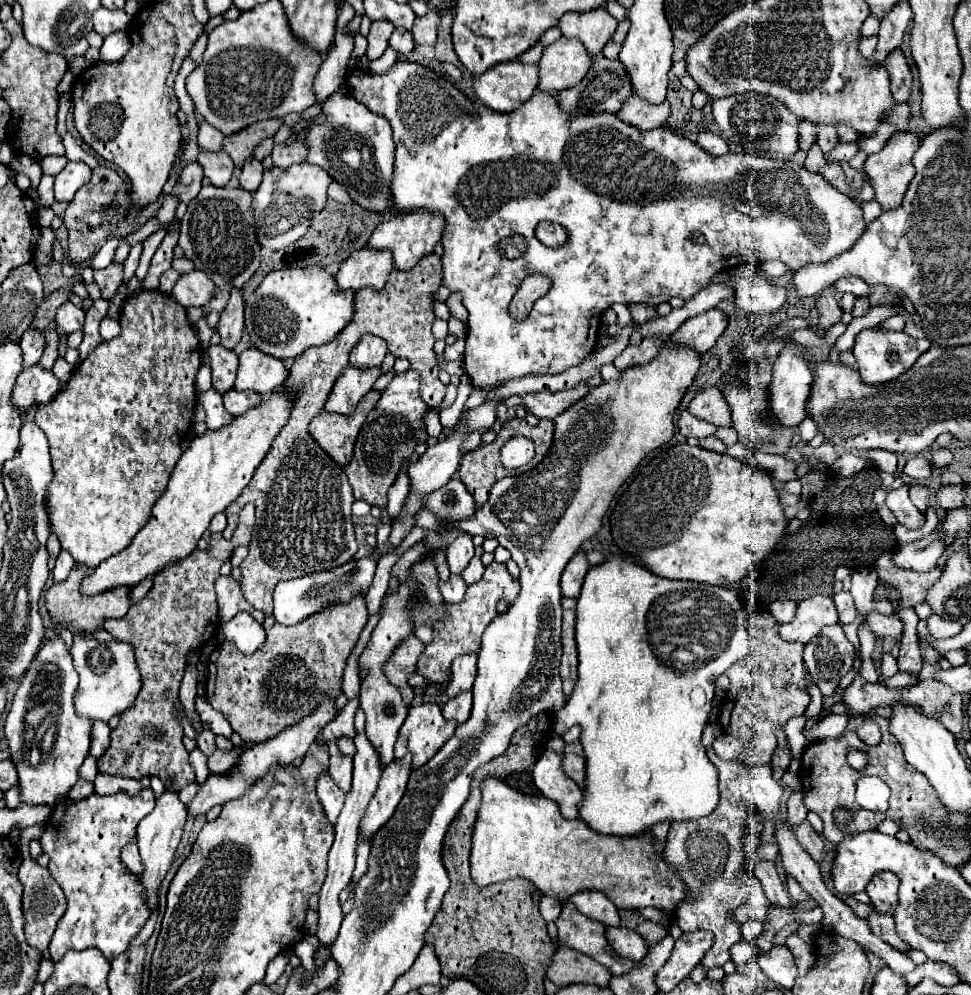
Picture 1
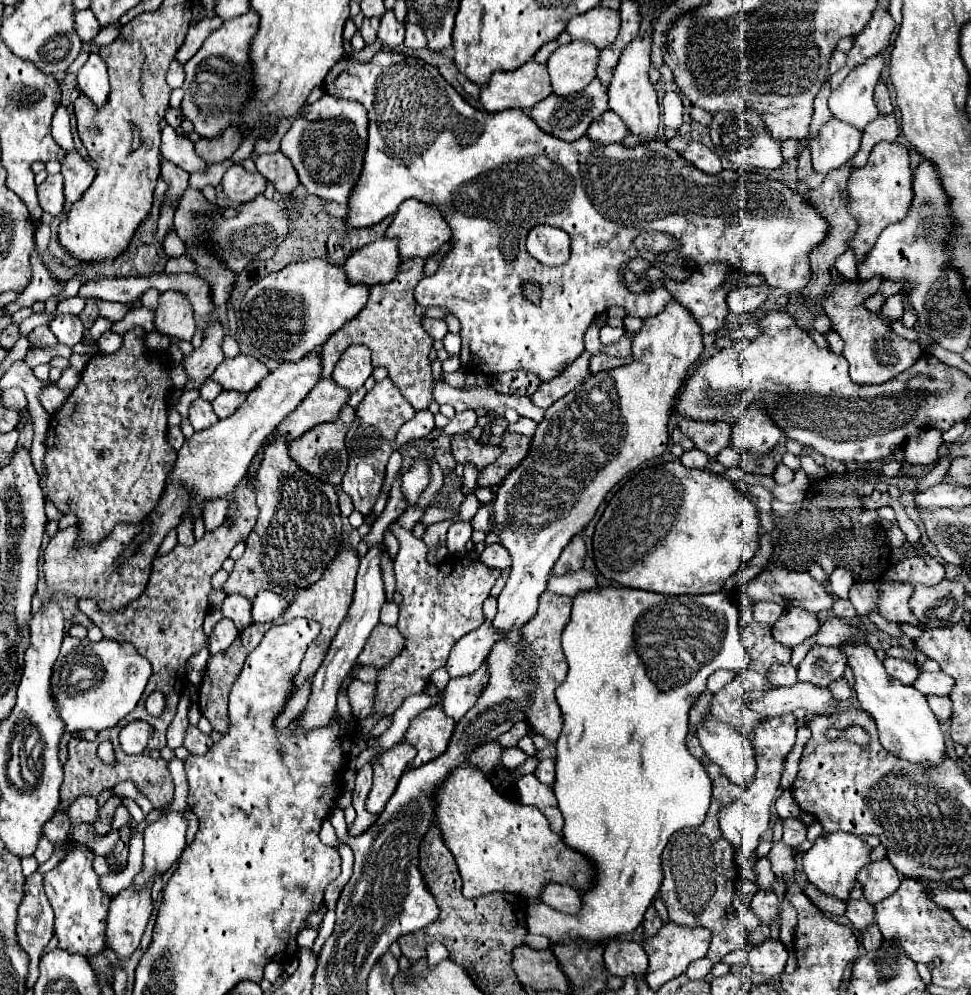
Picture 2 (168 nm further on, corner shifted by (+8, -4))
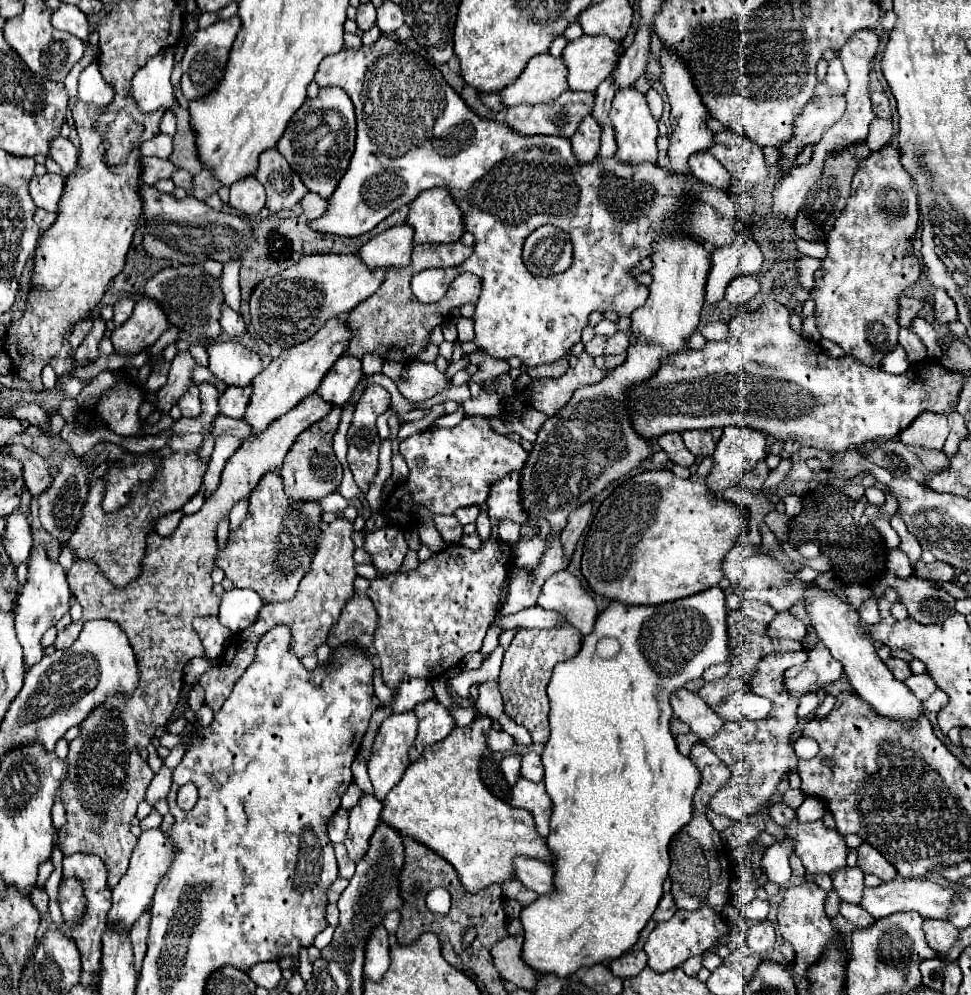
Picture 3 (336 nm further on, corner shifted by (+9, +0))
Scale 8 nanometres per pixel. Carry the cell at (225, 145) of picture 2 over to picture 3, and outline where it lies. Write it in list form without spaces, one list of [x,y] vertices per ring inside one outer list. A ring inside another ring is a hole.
[[[178,107],[174,111],[176,117],[176,133],[174,133],[174,151],[170,155],[170,161],[176,167],[186,169],[188,173],[196,175],[202,171],[202,163],[198,161],[198,153],[194,149],[194,133],[188,125],[188,109],[186,107]]]

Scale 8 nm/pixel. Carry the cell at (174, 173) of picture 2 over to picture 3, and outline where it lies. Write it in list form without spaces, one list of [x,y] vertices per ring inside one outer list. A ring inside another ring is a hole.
[[[144,157],[140,161],[140,177],[142,183],[154,185],[160,179],[170,179],[170,173],[174,173],[174,165],[168,159],[158,159],[158,157]]]

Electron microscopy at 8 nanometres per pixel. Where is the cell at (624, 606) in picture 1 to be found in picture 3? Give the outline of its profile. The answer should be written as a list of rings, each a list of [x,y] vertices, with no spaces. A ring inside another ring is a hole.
[[[710,587],[698,595],[690,595],[672,603],[666,603],[662,607],[636,607],[636,605],[618,605],[618,601],[612,601],[606,611],[600,613],[594,633],[582,641],[582,649],[578,657],[558,663],[554,667],[550,685],[548,685],[548,699],[550,699],[550,739],[542,753],[542,765],[544,765],[544,785],[546,791],[554,803],[552,815],[550,815],[550,835],[546,837],[546,845],[552,853],[552,869],[554,869],[554,891],[540,895],[534,903],[526,905],[522,909],[520,921],[524,927],[524,945],[522,945],[522,961],[532,967],[538,975],[552,973],[556,977],[568,977],[576,973],[580,967],[590,967],[598,963],[606,963],[610,959],[622,957],[636,941],[640,931],[650,921],[658,901],[662,899],[662,885],[668,877],[670,869],[670,855],[668,845],[676,831],[680,831],[692,817],[692,797],[700,785],[700,773],[696,765],[678,753],[676,741],[670,733],[670,695],[674,689],[682,687],[686,681],[702,677],[702,671],[716,663],[726,663],[730,657],[728,651],[728,633],[726,633],[726,603],[724,603],[724,591],[720,587]]]

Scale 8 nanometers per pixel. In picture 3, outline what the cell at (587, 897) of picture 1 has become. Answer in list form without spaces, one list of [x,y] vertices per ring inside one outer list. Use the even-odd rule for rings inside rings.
[[[516,857],[514,859],[514,873],[516,879],[530,891],[544,895],[554,889],[554,873],[546,861]]]

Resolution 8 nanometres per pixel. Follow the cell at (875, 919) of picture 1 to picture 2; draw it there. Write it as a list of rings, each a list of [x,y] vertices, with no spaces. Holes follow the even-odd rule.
[[[865,899],[847,901],[847,913],[845,913],[845,917],[851,921],[851,925],[857,931],[863,931],[863,929],[875,925],[875,911],[873,911],[873,907]]]

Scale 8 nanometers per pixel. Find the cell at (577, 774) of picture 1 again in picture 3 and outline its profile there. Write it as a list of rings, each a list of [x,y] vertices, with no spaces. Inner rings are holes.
[[[530,751],[530,753],[524,753],[524,755],[522,755],[520,775],[526,777],[528,781],[542,781],[544,769],[542,769],[540,755],[536,755],[536,753],[532,753],[532,751]]]

